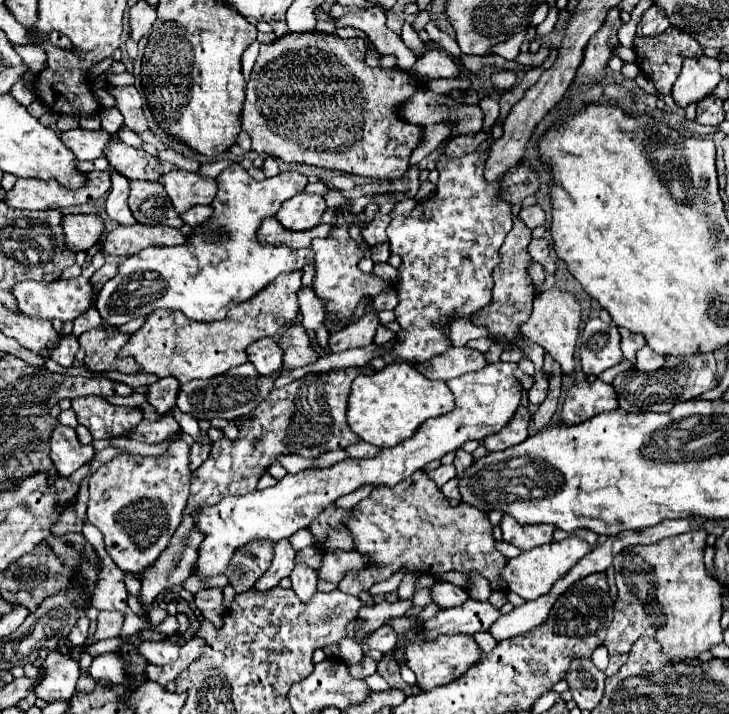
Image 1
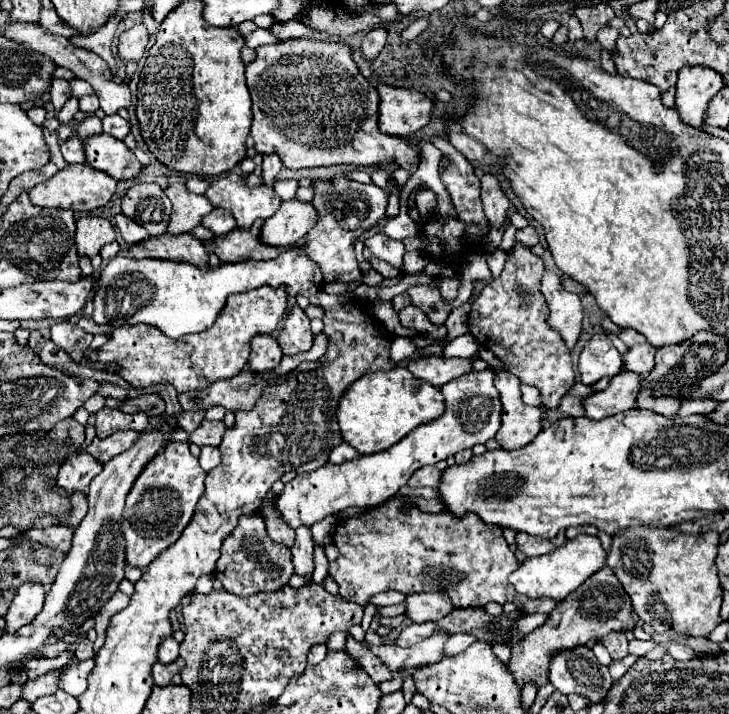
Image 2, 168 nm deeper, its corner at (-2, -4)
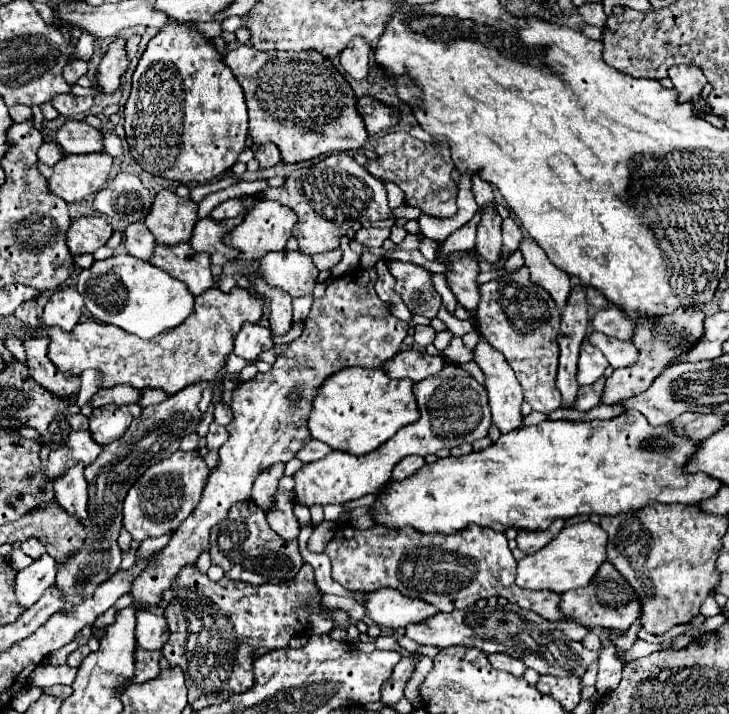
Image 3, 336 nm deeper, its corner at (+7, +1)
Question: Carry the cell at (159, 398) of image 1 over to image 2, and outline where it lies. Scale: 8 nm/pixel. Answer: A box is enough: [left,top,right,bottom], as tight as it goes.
[119,394,165,416]

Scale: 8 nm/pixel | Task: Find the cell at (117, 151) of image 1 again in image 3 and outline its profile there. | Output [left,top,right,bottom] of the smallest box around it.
[56,121,104,153]

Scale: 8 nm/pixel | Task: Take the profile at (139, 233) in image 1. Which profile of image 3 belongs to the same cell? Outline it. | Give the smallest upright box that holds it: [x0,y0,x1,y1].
[150,241,212,295]

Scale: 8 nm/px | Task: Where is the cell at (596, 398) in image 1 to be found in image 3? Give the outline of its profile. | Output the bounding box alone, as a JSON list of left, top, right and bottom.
[602,309,704,405]

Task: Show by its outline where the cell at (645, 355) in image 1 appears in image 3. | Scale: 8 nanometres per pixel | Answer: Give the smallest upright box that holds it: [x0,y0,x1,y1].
[590,333,638,369]

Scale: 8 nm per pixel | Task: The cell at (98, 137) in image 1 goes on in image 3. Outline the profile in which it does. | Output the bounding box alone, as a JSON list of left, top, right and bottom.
[38,139,64,165]

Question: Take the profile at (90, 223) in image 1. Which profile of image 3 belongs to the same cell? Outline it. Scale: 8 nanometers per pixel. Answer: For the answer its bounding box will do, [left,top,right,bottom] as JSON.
[66,217,112,255]

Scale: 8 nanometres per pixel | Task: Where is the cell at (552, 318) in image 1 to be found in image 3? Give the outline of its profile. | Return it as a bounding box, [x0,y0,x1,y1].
[520,237,572,309]

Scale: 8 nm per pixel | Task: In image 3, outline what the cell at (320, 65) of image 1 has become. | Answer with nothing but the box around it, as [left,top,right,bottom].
[224,45,368,163]

